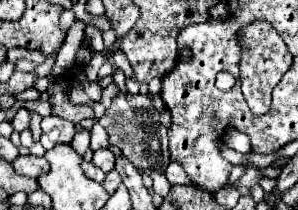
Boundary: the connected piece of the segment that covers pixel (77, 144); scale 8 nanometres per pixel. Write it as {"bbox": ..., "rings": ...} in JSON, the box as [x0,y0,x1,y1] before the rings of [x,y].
{"bbox":[71,131,89,155],"rings":[[[79,131],[77,135],[75,135],[75,139],[71,141],[71,149],[77,153],[77,155],[85,155],[85,151],[89,149],[89,131]]]}

